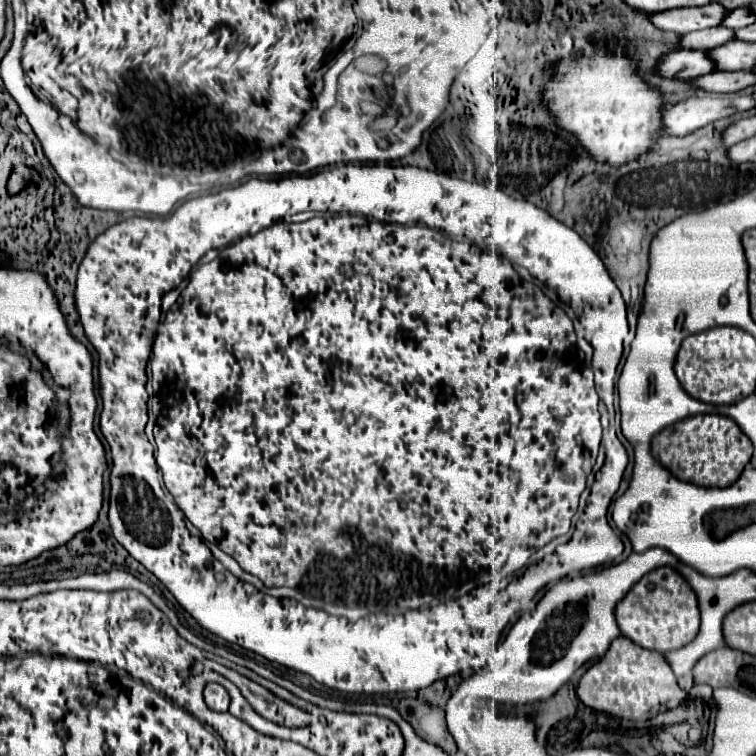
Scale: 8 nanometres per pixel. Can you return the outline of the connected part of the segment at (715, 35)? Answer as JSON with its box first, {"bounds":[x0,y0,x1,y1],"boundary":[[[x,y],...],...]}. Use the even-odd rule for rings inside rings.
{"bounds":[678,27,734,49],"boundary":[[[714,27],[714,29],[702,29],[688,35],[680,35],[678,47],[680,49],[714,49],[716,45],[722,45],[726,41],[734,39],[734,31],[726,27]]]}

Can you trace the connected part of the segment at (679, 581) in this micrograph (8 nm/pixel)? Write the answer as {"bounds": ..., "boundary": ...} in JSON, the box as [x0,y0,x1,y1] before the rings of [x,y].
{"bounds":[616,567,700,653],"boundary":[[[658,567],[646,573],[616,605],[616,621],[628,639],[644,649],[668,653],[688,645],[700,627],[700,611],[696,593],[686,579],[672,567]]]}

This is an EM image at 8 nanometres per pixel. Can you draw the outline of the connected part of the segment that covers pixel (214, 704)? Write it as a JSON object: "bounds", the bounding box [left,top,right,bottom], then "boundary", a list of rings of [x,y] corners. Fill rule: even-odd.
{"bounds":[204,683,230,712],"boundary":[[[208,683],[204,687],[204,701],[212,711],[217,712],[227,712],[228,705],[230,705],[230,697],[228,697],[226,689],[218,683]]]}

